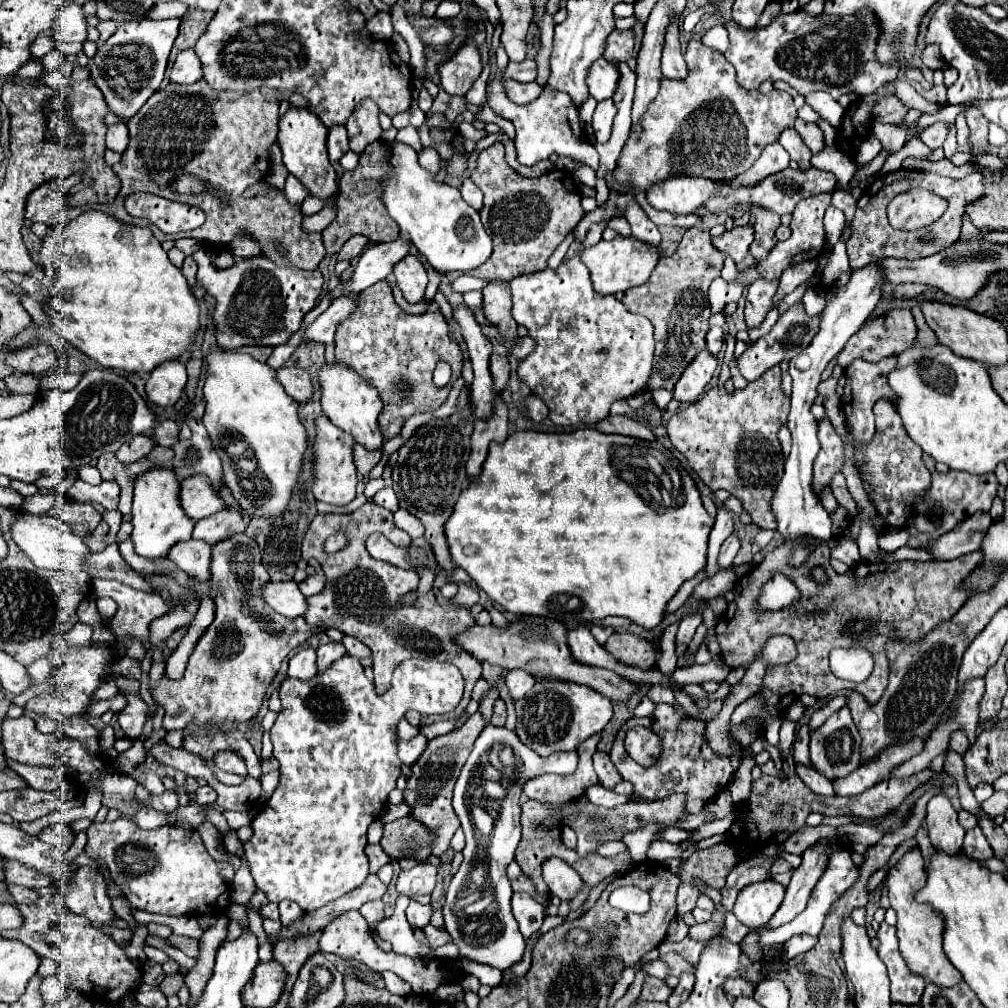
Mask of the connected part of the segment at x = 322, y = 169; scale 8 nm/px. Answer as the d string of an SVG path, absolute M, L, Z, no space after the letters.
M290 107L280 117L278 145L282 149L286 169L310 189L310 195L330 197L338 191L336 171L330 165L328 153L326 153L326 129L324 129L324 123L316 117L316 113L308 113L304 107Z

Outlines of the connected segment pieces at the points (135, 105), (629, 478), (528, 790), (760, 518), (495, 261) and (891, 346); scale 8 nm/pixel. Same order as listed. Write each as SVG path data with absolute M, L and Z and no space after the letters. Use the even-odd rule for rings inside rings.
M130 19L124 21L118 31L98 47L98 53L94 55L90 65L92 81L104 93L108 109L118 115L122 123L136 115L140 107L152 97L152 93L160 87L170 49L174 45L174 39L178 37L178 25L178 19Z
M586 427L572 433L516 431L504 443L492 443L480 475L472 477L468 481L468 487L462 489L458 503L454 505L454 511L444 525L444 535L450 547L452 561L462 567L494 603L502 605L512 615L554 617L566 625L596 621L608 615L622 615L630 617L636 625L654 629L662 621L666 603L676 595L680 585L706 567L706 547L712 525L714 519L704 509L696 483L660 441L640 441L626 435L606 435L596 431L594 427ZM648 463L656 463L654 467L662 465L664 473L658 473L658 469L652 473L652 467Z
M600 735L590 737L584 741L584 745L578 745L580 763L578 769L572 775L540 775L536 779L530 779L524 785L524 793L530 799L536 799L540 803L568 803L584 795L584 791L598 783L598 777L592 769L592 753L596 751Z
M768 369L760 379L748 383L744 391L728 395L722 387L712 387L702 399L688 405L668 421L668 437L672 445L686 457L688 465L712 491L726 489L732 497L740 499L742 507L750 513L752 523L760 529L776 529L774 515L770 511L770 495L784 473L784 457L778 443L778 431L788 421L790 397L782 391L780 369Z
M502 139L478 155L476 169L470 177L484 193L480 217L486 233L492 237L494 251L484 265L468 271L468 275L480 277L484 281L512 281L518 275L546 269L546 261L552 251L566 239L568 231L584 215L572 173L552 169L550 173L544 173L536 179L522 177L506 163Z
M892 309L890 313L884 313L884 315L878 315L878 317L870 317L862 327L860 331L850 337L848 345L840 351L838 355L838 365L846 367L850 365L854 359L864 359L864 361L880 361L884 357L890 357L894 353L900 353L906 349L906 345L910 341L916 339L916 325L914 325L914 317L910 313L910 309Z

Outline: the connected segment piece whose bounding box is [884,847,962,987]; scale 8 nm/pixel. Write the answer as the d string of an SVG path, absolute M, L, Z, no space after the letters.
M910 849L904 857L900 857L900 861L896 865L892 865L886 871L886 879L884 885L888 887L888 897L890 897L890 907L896 911L898 923L898 939L900 939L900 953L906 961L906 965L910 967L910 971L930 979L932 983L940 985L940 987L954 987L956 983L962 981L960 971L956 971L956 967L948 961L946 953L942 951L942 919L928 907L928 905L920 905L914 901L914 893L924 885L926 881L926 873L924 873L924 859L920 849Z

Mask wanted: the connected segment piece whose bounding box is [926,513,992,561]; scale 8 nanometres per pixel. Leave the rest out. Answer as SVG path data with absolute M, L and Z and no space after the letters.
M974 513L972 517L968 517L968 521L962 521L960 525L956 525L956 529L940 535L938 541L932 541L926 551L930 551L938 561L950 561L960 555L978 551L990 523L990 513Z

